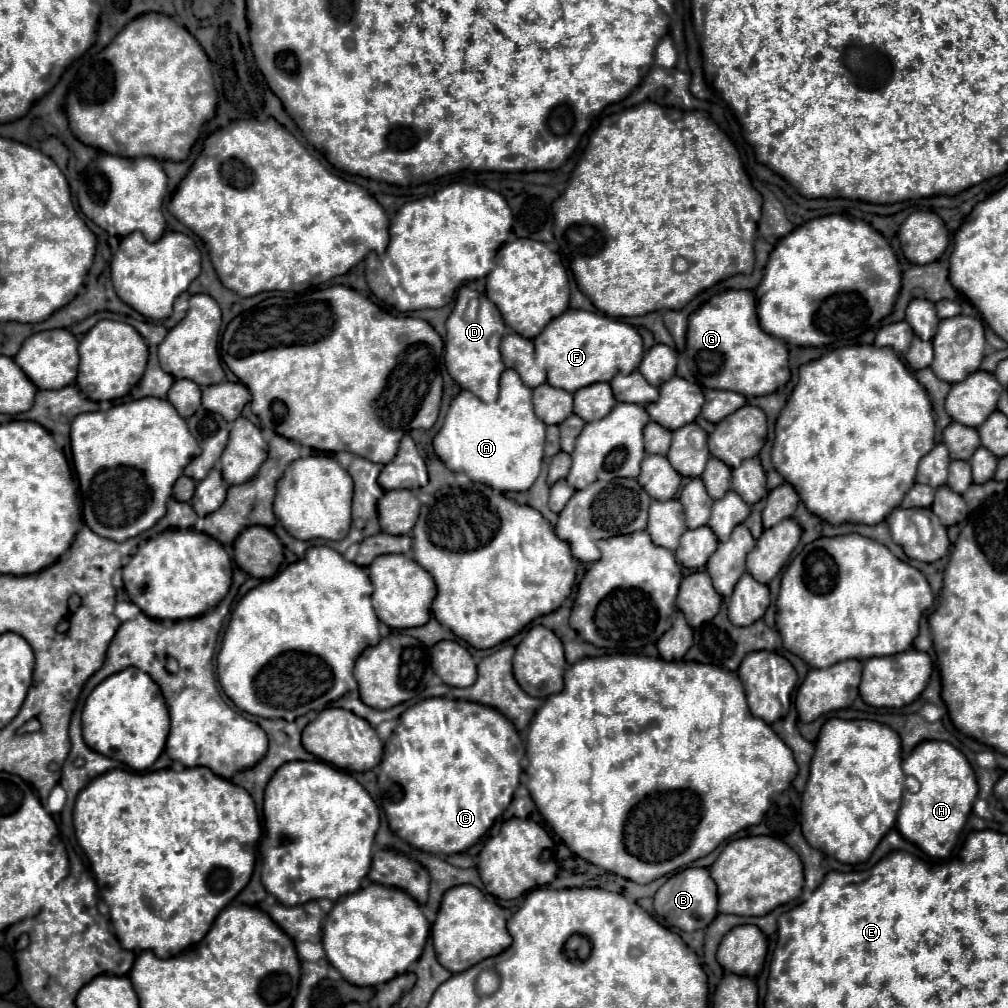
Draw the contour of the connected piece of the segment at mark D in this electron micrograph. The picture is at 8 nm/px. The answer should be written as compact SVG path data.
M462 286L458 290L456 306L448 316L446 330L448 336L444 360L450 376L458 382L460 388L472 390L482 402L496 402L498 380L504 370L504 362L500 358L500 342L506 334L504 320L500 318L496 306L492 306L484 294Z

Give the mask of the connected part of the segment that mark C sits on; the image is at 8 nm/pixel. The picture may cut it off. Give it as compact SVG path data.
M426 698L410 706L384 744L384 758L378 774L382 808L390 830L422 852L446 856L466 852L489 833L494 820L508 808L512 794L520 784L522 758L524 744L520 742L516 728L490 706L454 698Z

